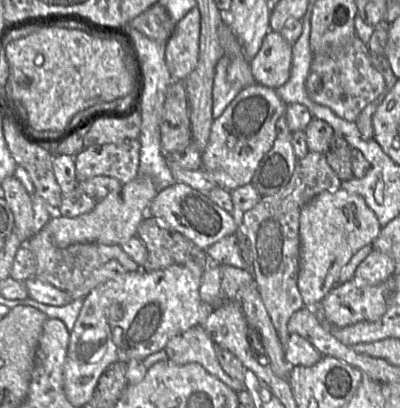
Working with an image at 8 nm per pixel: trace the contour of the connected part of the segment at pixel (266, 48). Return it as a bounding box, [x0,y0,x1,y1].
[250,32,292,89]

